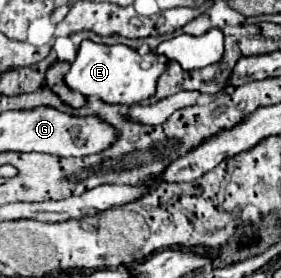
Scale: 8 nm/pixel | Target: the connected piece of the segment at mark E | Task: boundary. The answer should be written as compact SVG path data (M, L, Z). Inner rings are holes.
M83 41L79 45L77 57L71 63L69 73L65 75L65 83L71 91L77 91L85 97L101 97L105 103L133 105L155 95L157 77L165 71L167 59L157 53L147 53L147 65L143 63L143 55L129 49L127 45L97 45L91 41Z

